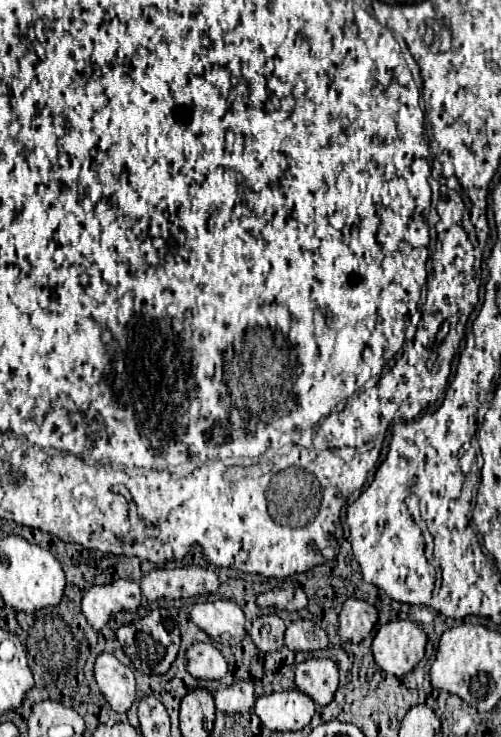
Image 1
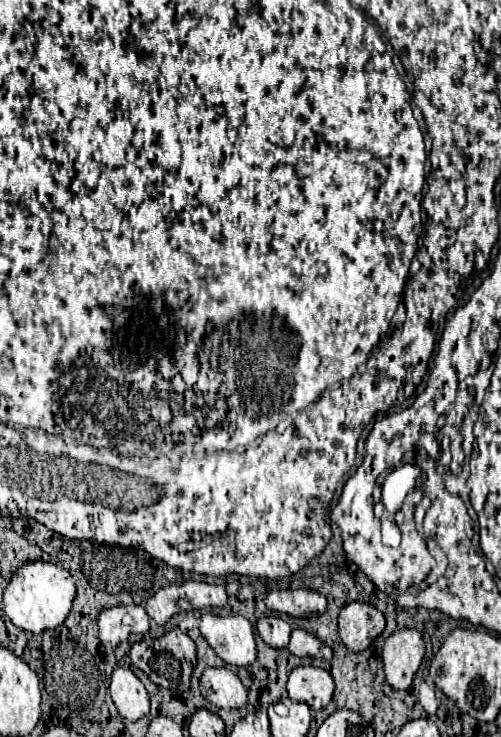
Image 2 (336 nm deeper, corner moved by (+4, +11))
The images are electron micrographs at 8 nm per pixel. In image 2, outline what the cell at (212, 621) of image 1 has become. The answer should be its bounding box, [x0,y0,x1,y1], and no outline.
[200,614,254,668]

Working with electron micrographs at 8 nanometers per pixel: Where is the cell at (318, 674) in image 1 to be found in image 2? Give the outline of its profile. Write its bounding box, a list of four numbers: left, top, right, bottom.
[288,666,334,708]

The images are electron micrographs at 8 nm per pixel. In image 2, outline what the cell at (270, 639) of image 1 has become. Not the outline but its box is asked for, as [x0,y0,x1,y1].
[256,616,290,648]

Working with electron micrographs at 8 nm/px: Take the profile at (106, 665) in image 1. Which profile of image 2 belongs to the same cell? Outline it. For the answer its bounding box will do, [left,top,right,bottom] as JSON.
[110,668,150,720]

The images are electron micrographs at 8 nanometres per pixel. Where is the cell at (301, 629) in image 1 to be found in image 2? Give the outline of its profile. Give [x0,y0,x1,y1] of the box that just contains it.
[288,630,332,660]

